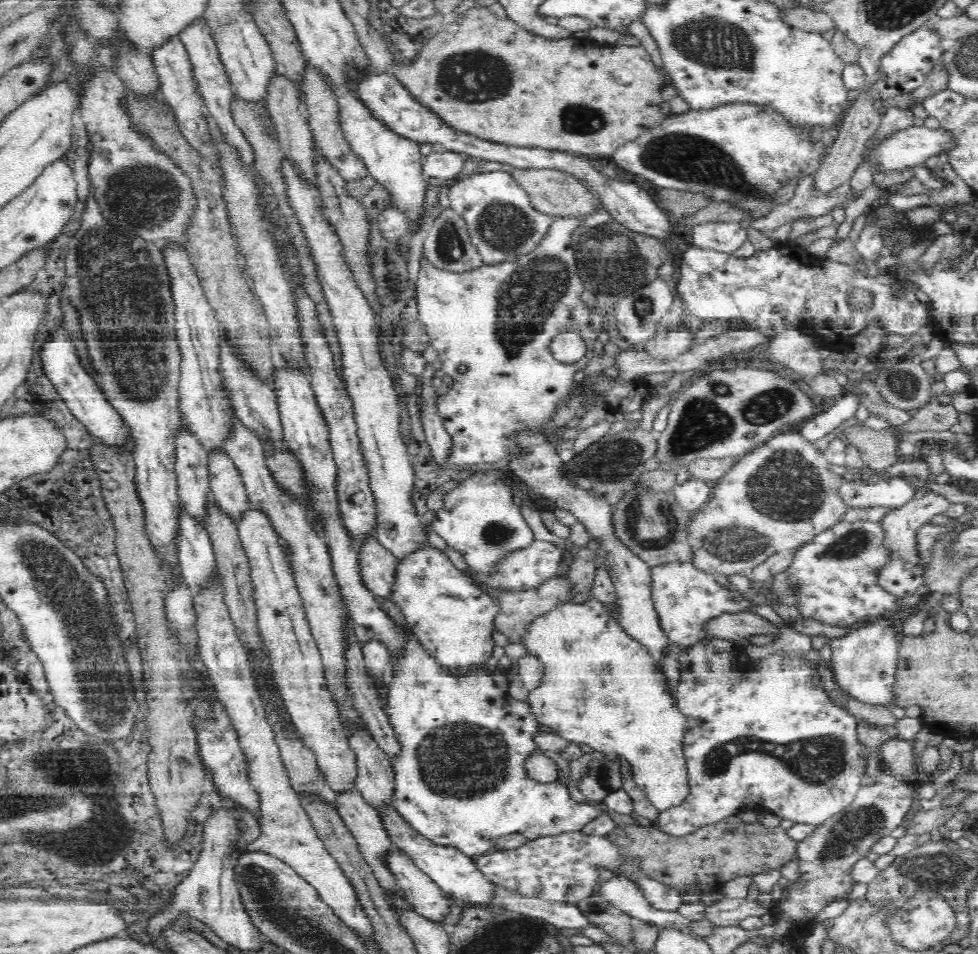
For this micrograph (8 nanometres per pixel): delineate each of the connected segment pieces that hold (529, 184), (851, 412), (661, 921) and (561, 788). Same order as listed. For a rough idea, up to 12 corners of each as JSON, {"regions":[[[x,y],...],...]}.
{"regions":[[[522,168],[512,178],[551,217],[592,214],[596,194],[566,169]],[[853,391],[797,427],[804,442],[832,436],[855,416]],[[610,879],[597,889],[635,921],[689,932],[694,920],[658,909],[638,887]],[[396,622],[396,811],[469,857],[602,810],[524,766],[546,730]]]}

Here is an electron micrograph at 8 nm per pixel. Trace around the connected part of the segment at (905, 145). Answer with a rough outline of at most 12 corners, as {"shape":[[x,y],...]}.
{"shape":[[909,126],[874,152],[880,172],[923,165],[959,145],[947,128]]}

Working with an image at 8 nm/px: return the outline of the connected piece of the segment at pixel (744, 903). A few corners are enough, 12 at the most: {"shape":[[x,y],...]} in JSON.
{"shape":[[725,897],[705,908],[704,919],[722,928],[768,910],[758,901]]}

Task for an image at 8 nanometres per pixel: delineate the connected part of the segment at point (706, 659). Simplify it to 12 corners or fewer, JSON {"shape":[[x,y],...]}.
{"shape":[[710,636],[677,657],[685,838],[744,810],[815,827],[863,791],[814,664]]}

